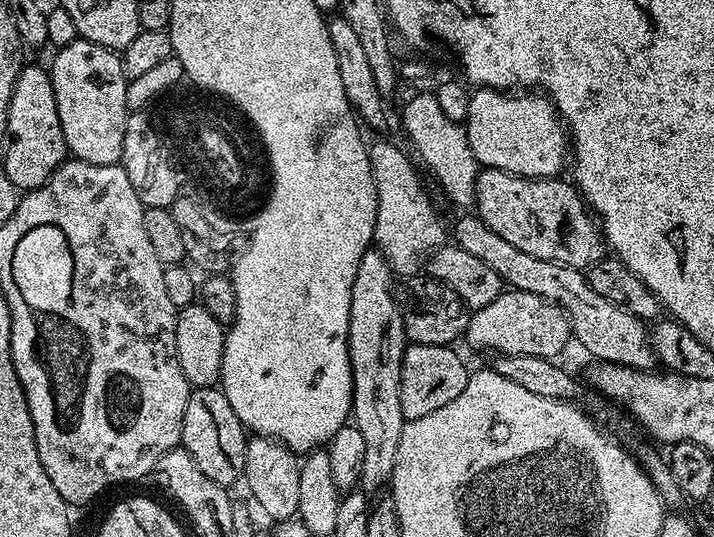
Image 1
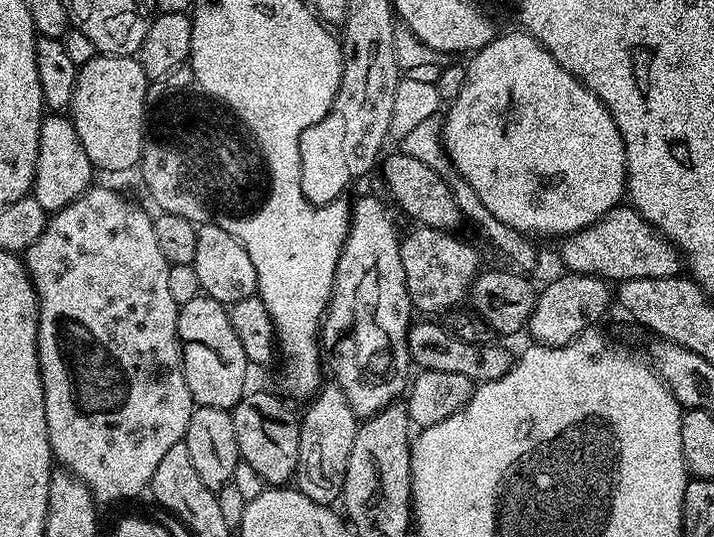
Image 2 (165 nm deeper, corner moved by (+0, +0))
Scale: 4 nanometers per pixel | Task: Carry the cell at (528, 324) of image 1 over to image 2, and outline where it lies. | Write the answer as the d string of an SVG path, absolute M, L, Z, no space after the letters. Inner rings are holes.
M565 271L564 276L560 276L557 280L552 280L543 289L539 289L536 297L536 305L532 311L532 317L528 320L526 329L527 335L532 335L531 338L535 343L545 344L551 348L557 348L563 344L569 344L574 337L582 332L587 332L608 312L608 307L614 304L614 292L610 287L609 281L604 280L601 276L591 276L590 274L582 274L581 272Z

